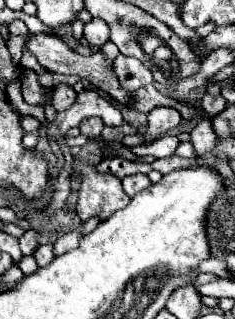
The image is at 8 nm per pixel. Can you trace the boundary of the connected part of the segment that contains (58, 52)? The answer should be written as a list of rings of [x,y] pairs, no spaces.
[[[45,33],[31,35],[29,41],[25,43],[25,49],[29,49],[29,51],[37,57],[37,61],[39,61],[39,65],[41,65],[43,69],[47,69],[47,71],[51,71],[51,73],[77,75],[77,77],[81,77],[81,79],[87,79],[91,85],[103,89],[107,95],[111,95],[111,97],[113,97],[115,101],[119,101],[121,105],[131,105],[135,93],[121,87],[121,83],[119,83],[119,79],[117,79],[117,75],[115,75],[115,71],[113,71],[113,61],[107,59],[101,51],[95,51],[93,55],[83,57],[83,55],[71,51],[59,37],[55,37],[55,35],[45,35]]]

